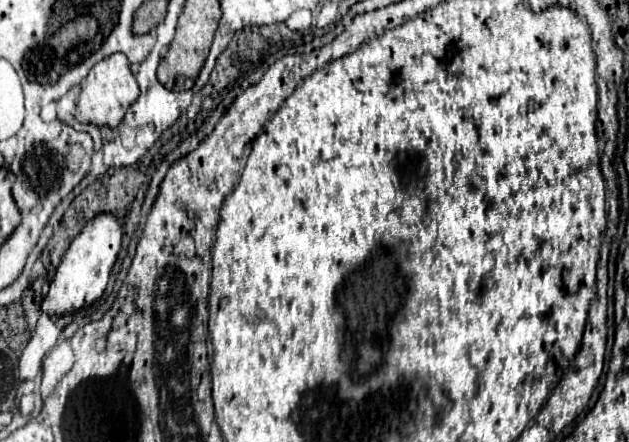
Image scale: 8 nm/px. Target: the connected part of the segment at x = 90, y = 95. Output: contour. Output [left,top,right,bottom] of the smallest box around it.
[75,53,139,129]

